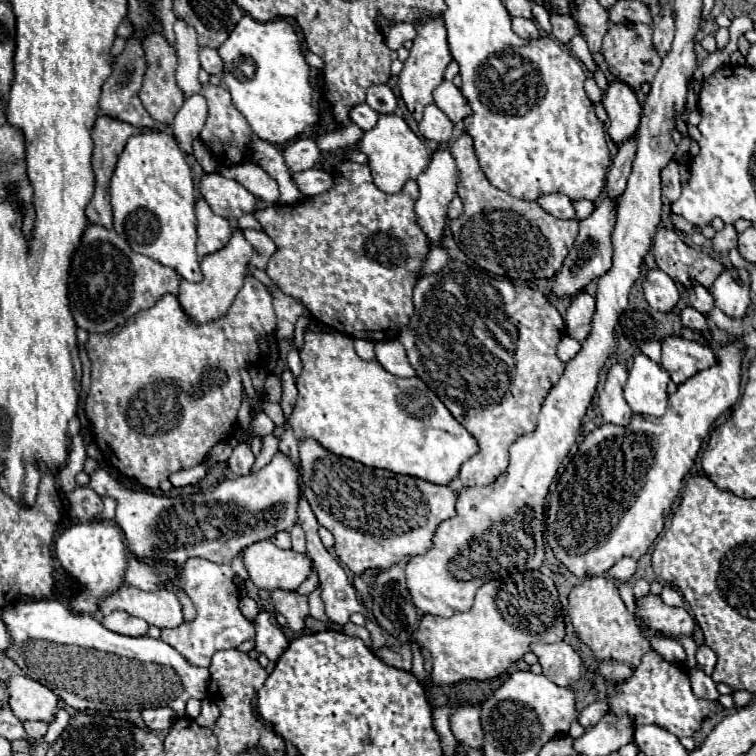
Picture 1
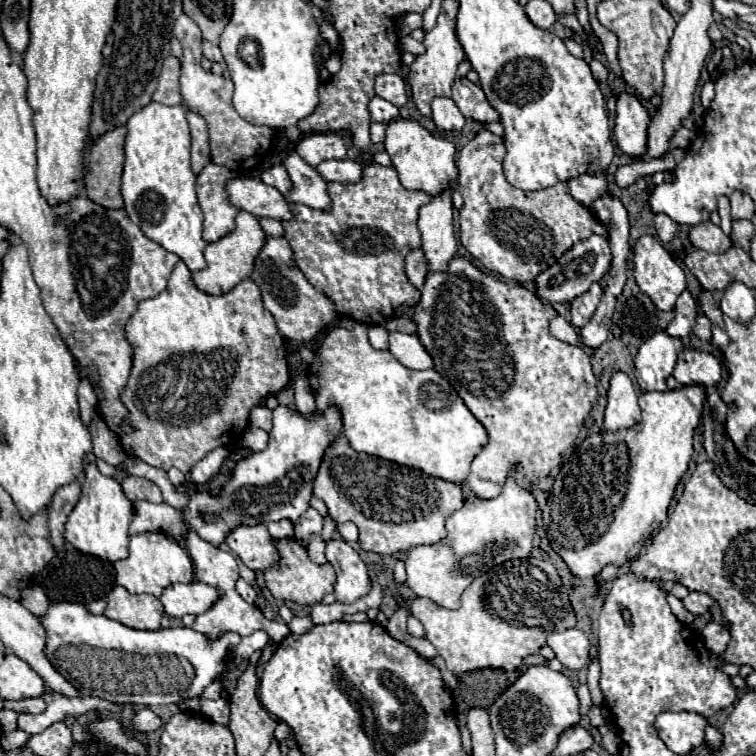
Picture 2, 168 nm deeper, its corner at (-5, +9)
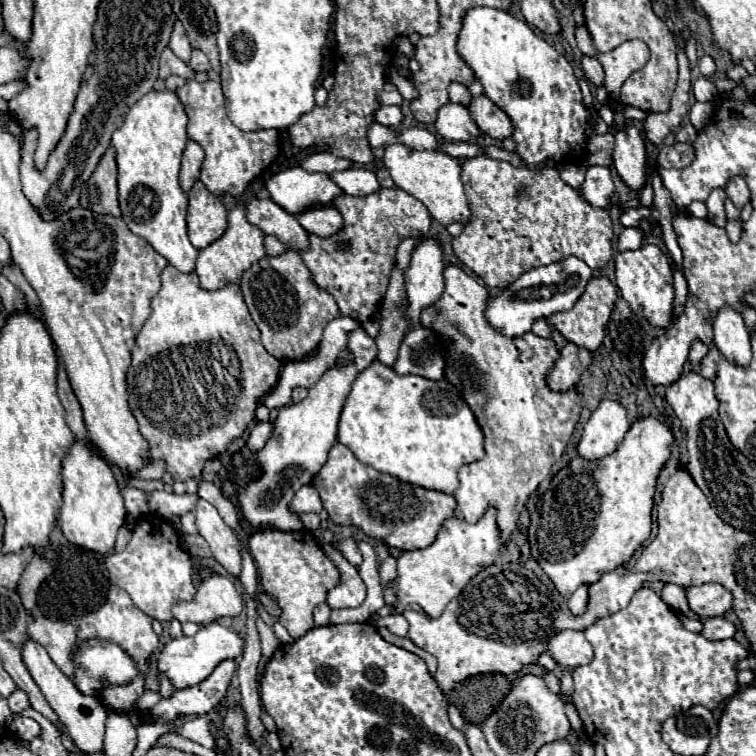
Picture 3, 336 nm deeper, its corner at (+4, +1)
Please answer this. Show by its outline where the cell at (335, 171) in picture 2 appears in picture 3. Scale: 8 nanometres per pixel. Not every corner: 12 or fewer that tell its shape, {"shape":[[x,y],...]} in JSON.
{"shape":[[363,167],[333,173],[331,179],[353,197],[381,189],[377,175]]}

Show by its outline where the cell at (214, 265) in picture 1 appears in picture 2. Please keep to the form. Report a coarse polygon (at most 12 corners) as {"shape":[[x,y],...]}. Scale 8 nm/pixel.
{"shape":[[246,211],[206,245],[196,287],[224,295],[250,277],[266,235]]}

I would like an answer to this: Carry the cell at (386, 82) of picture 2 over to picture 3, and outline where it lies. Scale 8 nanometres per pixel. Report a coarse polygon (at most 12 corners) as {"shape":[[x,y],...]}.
{"shape":[[385,83],[383,105],[401,105],[403,97],[395,85]]}

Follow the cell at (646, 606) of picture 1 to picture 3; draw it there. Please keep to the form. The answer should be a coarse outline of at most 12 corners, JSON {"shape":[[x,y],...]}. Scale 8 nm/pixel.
{"shape":[[719,583],[687,589],[699,617],[723,615],[733,595]]}

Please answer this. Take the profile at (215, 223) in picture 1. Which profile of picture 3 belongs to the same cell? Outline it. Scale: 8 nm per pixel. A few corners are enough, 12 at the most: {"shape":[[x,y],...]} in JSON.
{"shape":[[201,181],[189,191],[187,229],[205,249],[227,229],[225,205]]}

